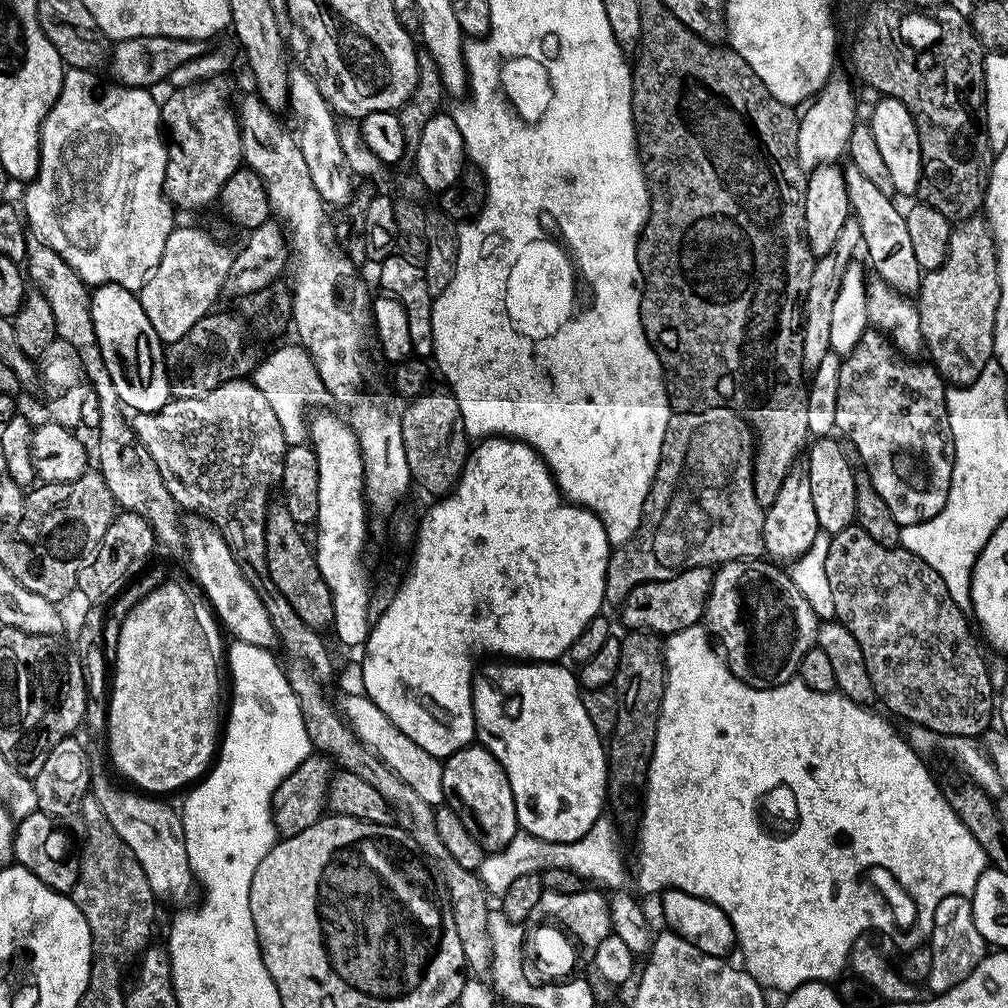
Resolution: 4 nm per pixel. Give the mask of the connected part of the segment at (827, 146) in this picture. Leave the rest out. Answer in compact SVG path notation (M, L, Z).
M834 74L824 84L822 91L816 93L814 106L802 118L798 126L796 145L796 163L801 169L811 170L819 164L839 161L848 151L850 134L854 130L856 116L856 92L852 89L853 81L840 74Z

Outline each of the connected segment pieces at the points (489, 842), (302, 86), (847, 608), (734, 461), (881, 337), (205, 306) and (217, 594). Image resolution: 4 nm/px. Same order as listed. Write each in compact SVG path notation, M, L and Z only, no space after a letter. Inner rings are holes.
M482 747L459 748L443 761L442 790L446 804L485 850L504 848L518 831L514 794L502 766Z
M299 66L293 67L288 73L288 96L290 112L293 112L298 122L297 144L302 150L306 166L309 167L310 180L325 205L343 207L354 193L354 177L342 151L339 123L335 113L322 98L317 83Z
M854 522L831 537L826 555L826 579L834 598L835 619L844 624L846 630L854 634L858 646L862 646L862 658L866 658L866 670L879 703L908 720L909 725L928 727L943 736L980 738L989 731L991 724L988 723L994 720L990 664L984 661L972 637L973 625L965 609L950 598L950 590L946 590L946 582L938 578L938 570L926 566L922 558L904 548L887 548L874 542L874 538Z
M705 408L702 412L673 412L666 426L662 454L654 482L644 503L642 522L626 543L611 549L606 566L605 601L623 605L634 586L651 580L669 580L691 568L719 566L731 560L750 560L764 552L765 509L754 498L752 457L756 437L751 424L729 408Z
M869 330L862 334L858 346L840 361L838 374L838 410L836 428L845 440L858 446L858 454L874 482L874 490L882 494L882 502L890 506L894 522L901 526L921 524L946 506L952 481L952 435L948 407L944 401L946 381L931 363L916 364L915 359L897 353L893 343L882 332Z
M173 227L158 266L138 293L142 310L146 310L146 318L150 318L150 326L154 326L161 342L178 342L196 322L213 311L212 303L221 299L233 255L233 249L219 244L200 228Z
M192 518L192 521L187 521L184 530L184 542L188 560L192 563L192 572L196 575L195 583L215 612L217 621L226 629L227 635L252 646L275 649L278 641L275 626L270 622L271 615L266 614L266 606L258 590L254 590L248 581L240 561L236 559L233 546L224 541L220 529L210 520Z

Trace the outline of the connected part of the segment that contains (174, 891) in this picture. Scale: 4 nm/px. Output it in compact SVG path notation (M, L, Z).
M100 770L92 773L90 795L96 799L98 806L102 806L102 814L106 814L110 826L114 826L114 830L118 830L118 838L122 838L122 842L126 842L126 846L130 846L130 854L134 854L134 858L138 858L138 866L142 866L142 870L146 874L146 882L150 882L150 890L161 901L169 900L172 904L180 904L176 906L187 905L189 903L187 900L192 896L192 888L194 889L194 877L190 862L186 858L186 838L184 837L184 821L181 813L177 809L175 812L170 805L163 804L160 801L163 799L153 798L143 791L133 790L128 786L123 787L119 788L106 773L100 772Z

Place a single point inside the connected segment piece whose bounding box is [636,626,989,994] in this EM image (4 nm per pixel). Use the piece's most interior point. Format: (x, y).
(868, 807)

